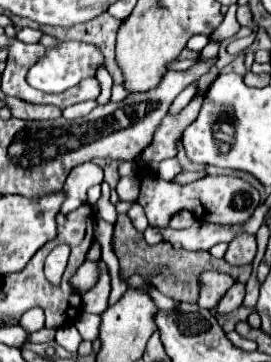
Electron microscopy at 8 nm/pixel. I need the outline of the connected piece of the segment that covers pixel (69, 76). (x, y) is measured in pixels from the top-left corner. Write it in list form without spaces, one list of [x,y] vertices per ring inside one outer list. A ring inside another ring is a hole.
[[[64,40],[54,48],[46,48],[46,54],[28,70],[26,82],[32,88],[42,90],[42,92],[60,92],[60,90],[68,90],[68,88],[80,84],[80,80],[94,78],[96,70],[102,66],[106,66],[106,58],[96,44]]]

